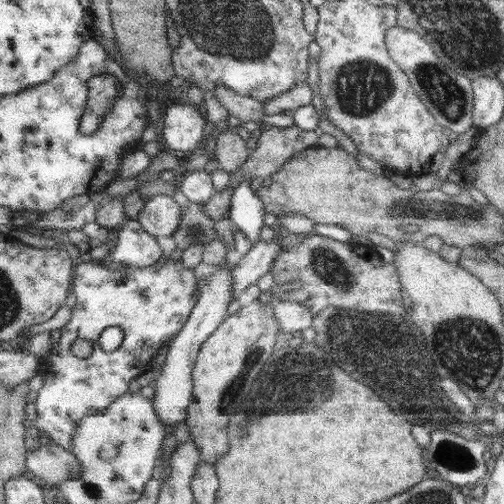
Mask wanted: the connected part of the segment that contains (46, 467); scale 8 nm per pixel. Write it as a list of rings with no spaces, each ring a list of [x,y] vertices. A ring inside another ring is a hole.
[[[55,444],[39,445],[38,449],[28,452],[28,474],[47,484],[59,485],[64,480],[82,474],[78,458],[69,450]]]

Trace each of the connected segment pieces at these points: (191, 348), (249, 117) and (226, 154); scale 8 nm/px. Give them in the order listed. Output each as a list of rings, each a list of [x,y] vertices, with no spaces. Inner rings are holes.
[[[228,212],[224,214],[223,220],[217,221],[217,226],[213,226],[217,239],[221,241],[229,250],[223,262],[217,265],[217,269],[205,281],[201,288],[200,297],[192,310],[191,316],[181,332],[169,344],[162,373],[156,379],[155,395],[153,397],[154,405],[161,420],[166,426],[166,437],[171,436],[173,424],[185,421],[188,417],[188,408],[193,400],[195,361],[197,360],[197,351],[204,343],[204,340],[223,322],[226,316],[227,304],[232,300],[232,280],[230,265],[235,257],[233,246],[233,231],[237,231],[235,226],[229,220]]]
[[[223,84],[215,86],[215,98],[230,116],[240,121],[241,125],[247,122],[257,122],[258,126],[263,129],[266,127],[261,121],[261,118],[265,116],[263,104],[253,100],[253,98],[239,96]]]
[[[231,129],[220,133],[215,141],[215,161],[218,172],[226,177],[237,173],[239,167],[245,163],[248,151],[246,142]]]

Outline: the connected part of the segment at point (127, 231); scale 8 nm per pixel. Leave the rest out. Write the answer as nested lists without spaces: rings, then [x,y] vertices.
[[[128,219],[123,223],[110,258],[113,262],[145,268],[157,263],[161,258],[161,248],[138,220]]]

